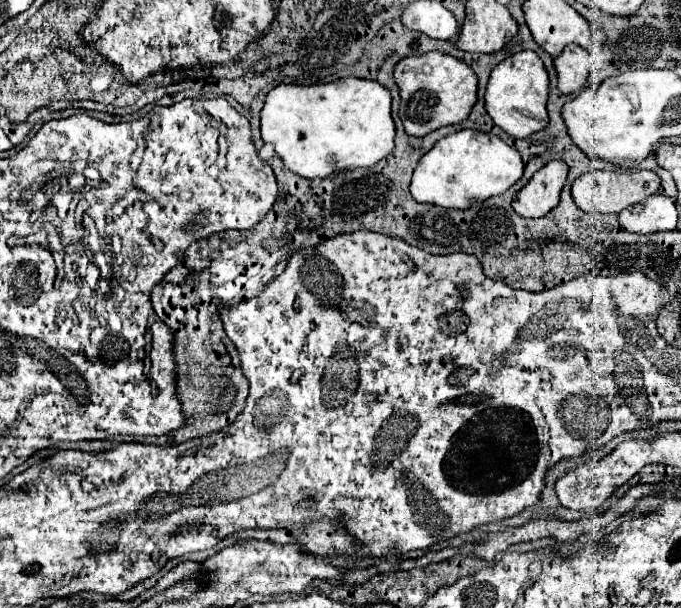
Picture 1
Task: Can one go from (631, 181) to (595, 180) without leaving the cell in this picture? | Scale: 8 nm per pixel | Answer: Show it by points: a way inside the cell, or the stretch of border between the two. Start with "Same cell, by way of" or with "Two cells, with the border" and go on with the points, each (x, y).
Same cell, by way of (613, 185)

